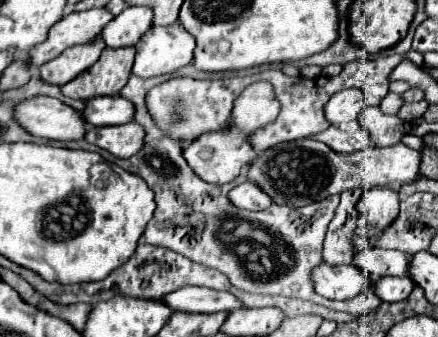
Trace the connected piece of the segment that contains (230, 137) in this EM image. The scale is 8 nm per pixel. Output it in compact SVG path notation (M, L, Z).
M255 82L243 90L243 94L235 100L233 108L233 122L227 130L215 132L215 134L203 134L203 138L197 138L183 150L183 158L191 166L191 170L209 184L227 184L233 182L241 168L251 164L251 158L255 152L251 152L249 146L249 134L255 132L255 128L265 126L273 122L279 114L279 102L271 90L271 84L267 82Z

